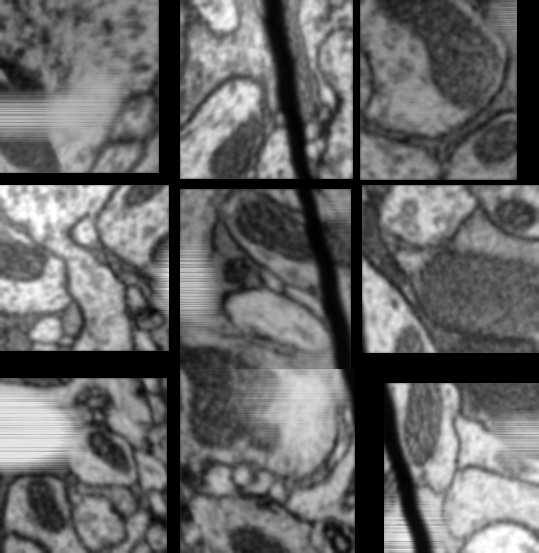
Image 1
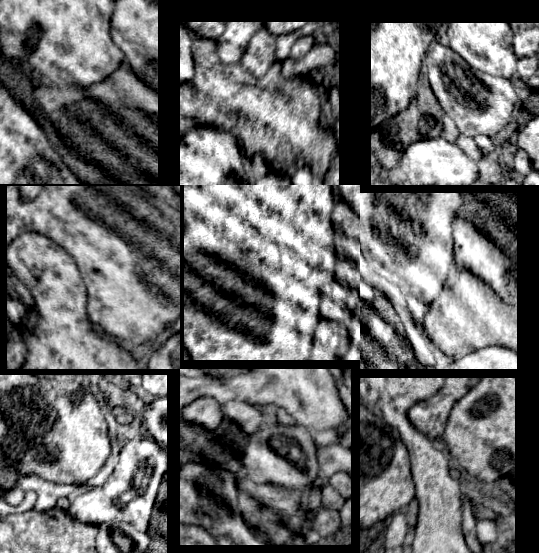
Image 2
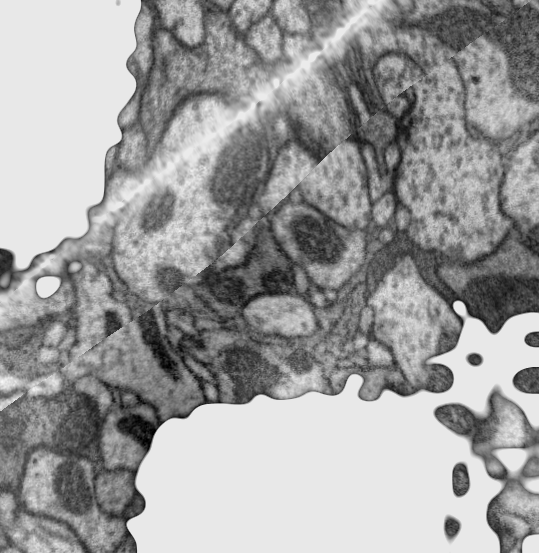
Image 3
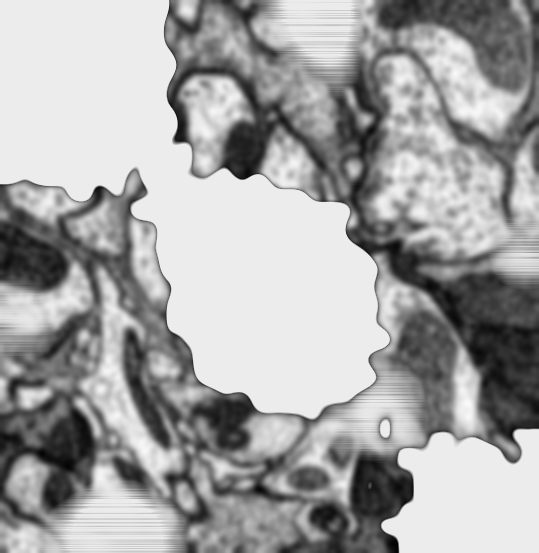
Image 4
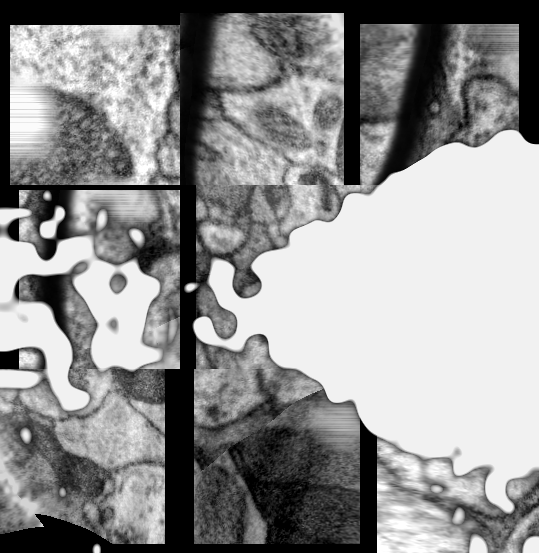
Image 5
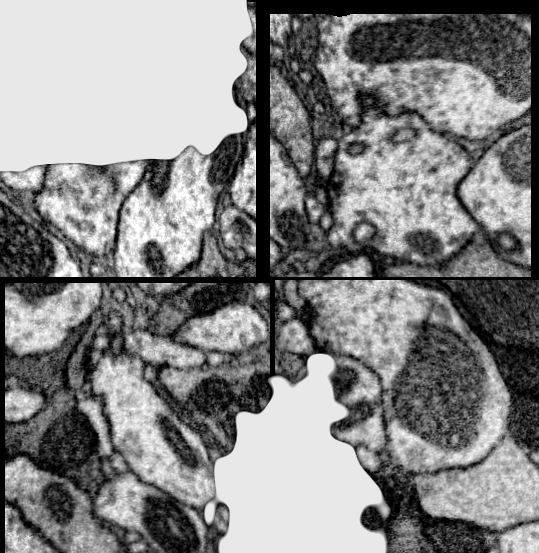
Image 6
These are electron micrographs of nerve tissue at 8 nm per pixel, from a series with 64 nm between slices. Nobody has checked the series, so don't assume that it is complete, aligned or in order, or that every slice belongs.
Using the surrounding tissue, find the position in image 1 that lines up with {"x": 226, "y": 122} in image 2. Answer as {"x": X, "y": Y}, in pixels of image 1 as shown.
{"x": 257, "y": 65}

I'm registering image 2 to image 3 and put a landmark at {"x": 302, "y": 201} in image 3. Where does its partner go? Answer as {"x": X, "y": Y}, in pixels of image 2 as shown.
{"x": 449, "y": 44}

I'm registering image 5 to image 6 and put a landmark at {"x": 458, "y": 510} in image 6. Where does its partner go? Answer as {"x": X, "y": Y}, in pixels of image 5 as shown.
{"x": 83, "y": 446}

